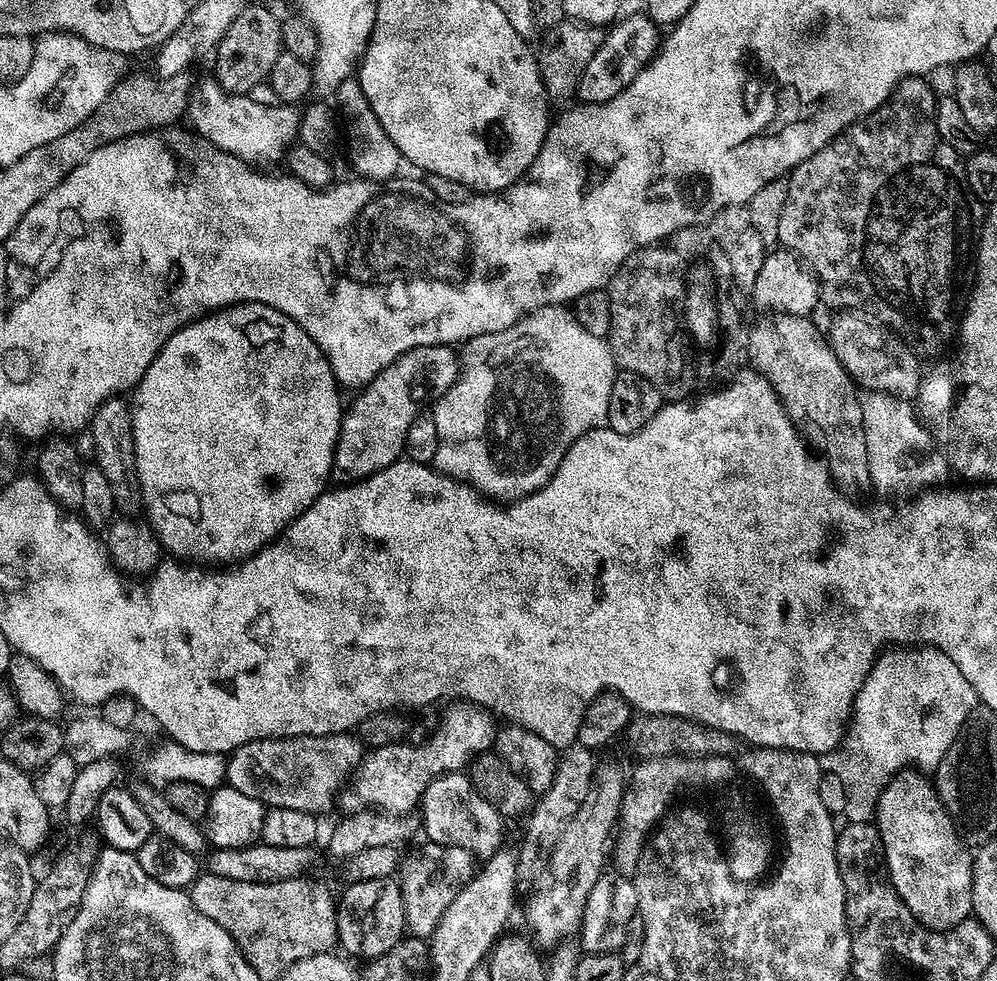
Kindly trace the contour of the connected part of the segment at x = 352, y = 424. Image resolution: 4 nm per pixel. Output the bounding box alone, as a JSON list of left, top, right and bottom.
[331,344,459,482]

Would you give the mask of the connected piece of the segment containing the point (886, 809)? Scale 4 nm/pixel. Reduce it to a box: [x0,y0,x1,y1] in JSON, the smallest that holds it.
[874,775,973,930]

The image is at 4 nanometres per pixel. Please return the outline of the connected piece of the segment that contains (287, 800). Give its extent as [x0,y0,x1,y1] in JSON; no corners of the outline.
[227,734,352,814]

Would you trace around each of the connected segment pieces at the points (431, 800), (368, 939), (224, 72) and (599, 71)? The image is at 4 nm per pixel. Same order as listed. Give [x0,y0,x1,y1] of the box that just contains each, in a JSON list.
[[422,771,505,858],[336,877,406,961],[215,3,282,96],[580,12,662,104]]

